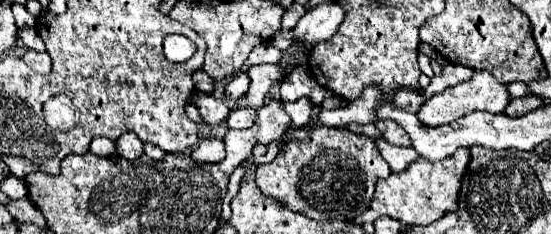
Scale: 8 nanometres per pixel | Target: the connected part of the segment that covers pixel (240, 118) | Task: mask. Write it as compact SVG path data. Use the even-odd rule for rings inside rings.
M238 108L238 110L232 110L226 124L228 128L234 128L234 130L244 130L248 126L252 126L256 118L256 110L254 108Z

